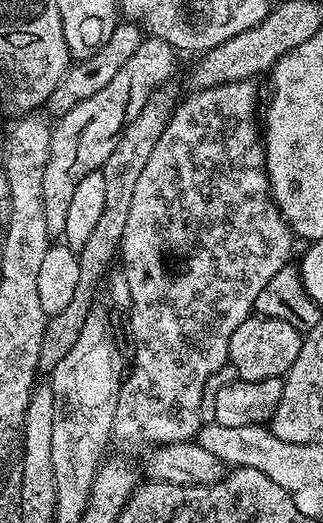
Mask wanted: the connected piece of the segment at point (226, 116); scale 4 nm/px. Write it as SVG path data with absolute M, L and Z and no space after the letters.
M253 79L236 80L227 82L227 84L217 84L214 88L204 88L199 92L190 92L185 98L179 99L174 111L171 114L170 121L167 123L166 129L160 135L159 141L156 142L155 149L152 150L151 157L148 158L147 165L140 173L140 178L136 181L136 190L133 191L132 206L129 207L128 220L124 225L123 236L120 245L120 259L122 258L122 272L126 275L124 287L132 292L132 304L129 308L130 315L130 332L132 337L132 357L134 356L134 365L129 365L128 371L125 373L122 389L118 395L116 402L116 414L114 415L113 435L118 436L122 440L131 440L134 444L146 444L145 446L157 446L159 444L184 444L193 441L197 437L199 428L202 427L201 418L201 400L205 394L205 384L209 378L216 374L221 367L228 363L229 356L229 338L236 330L236 326L240 326L240 322L244 322L254 312L254 303L260 294L260 290L264 290L264 286L268 286L268 278L272 278L272 274L276 274L282 268L287 267L291 263L290 247L296 243L295 237L292 235L290 228L286 224L286 220L282 217L282 212L278 209L278 205L274 202L274 197L270 195L270 179L266 177L266 153L264 151L264 140L260 135L260 104L258 108L258 88L254 85Z

